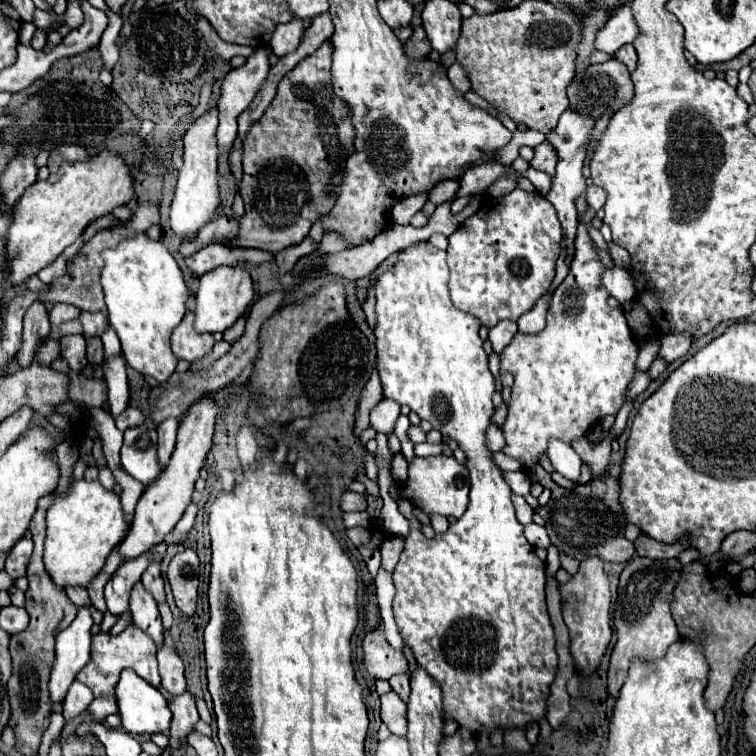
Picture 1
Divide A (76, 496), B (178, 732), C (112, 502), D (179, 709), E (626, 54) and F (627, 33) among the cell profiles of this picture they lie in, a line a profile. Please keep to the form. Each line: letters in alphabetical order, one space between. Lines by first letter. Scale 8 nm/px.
A C
B D
E
F

